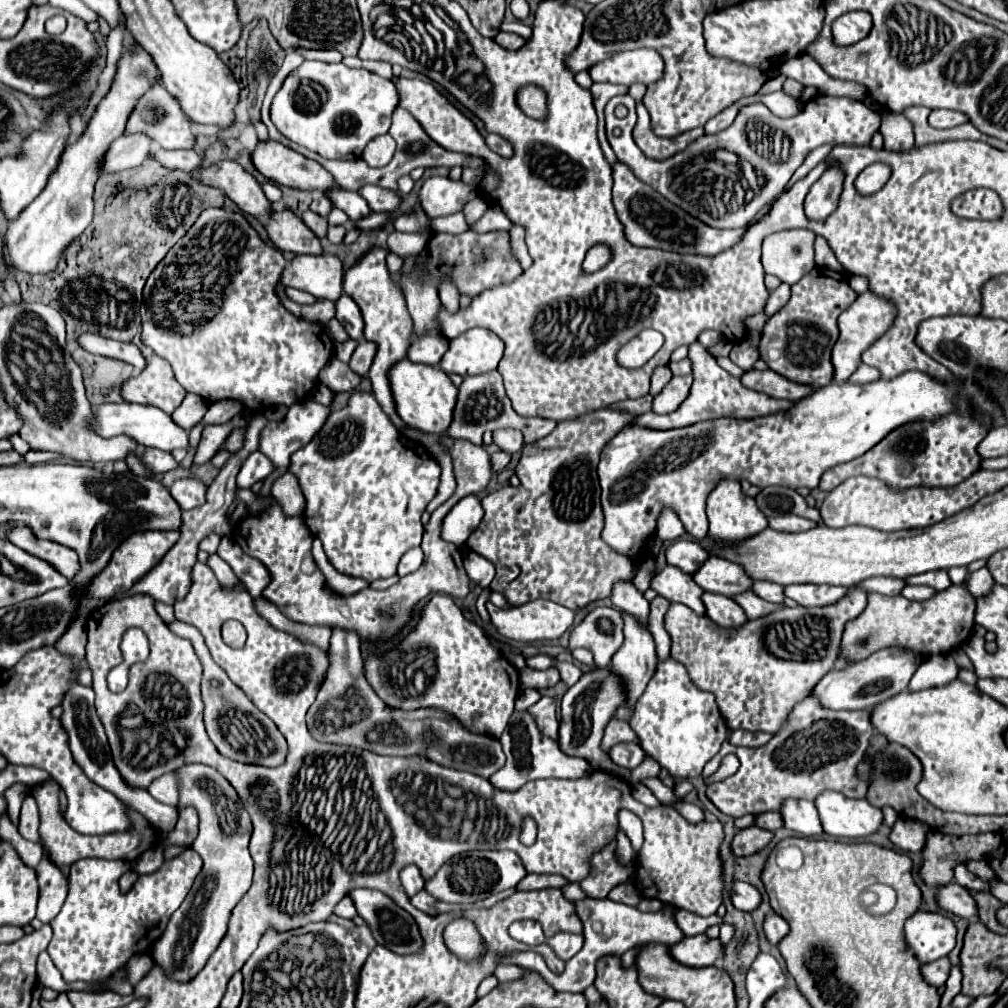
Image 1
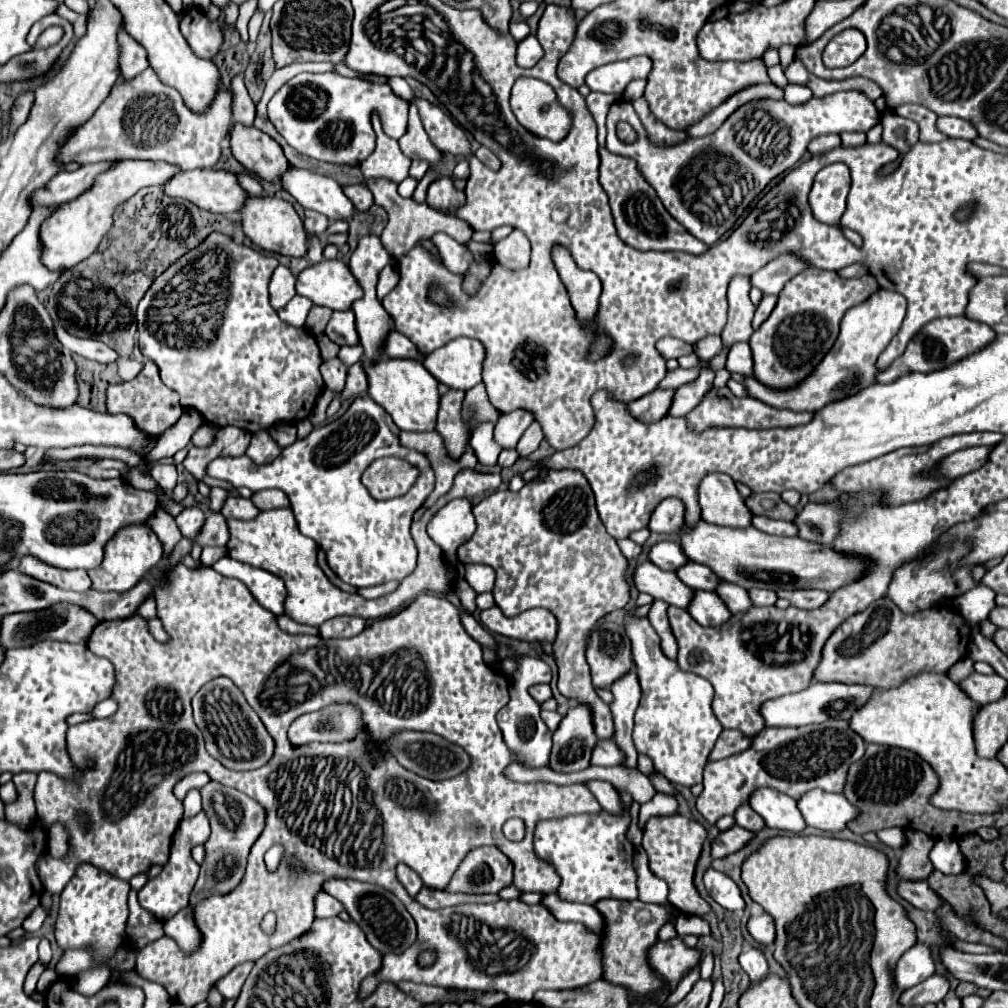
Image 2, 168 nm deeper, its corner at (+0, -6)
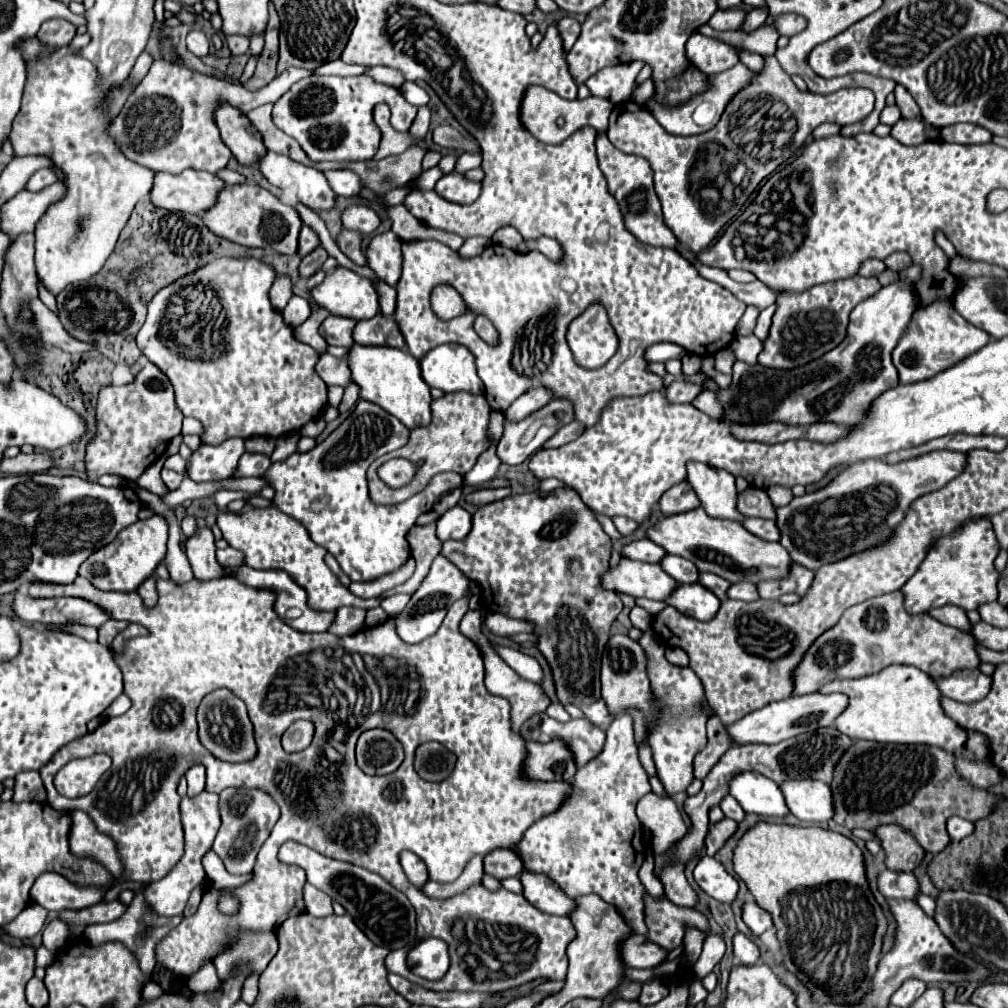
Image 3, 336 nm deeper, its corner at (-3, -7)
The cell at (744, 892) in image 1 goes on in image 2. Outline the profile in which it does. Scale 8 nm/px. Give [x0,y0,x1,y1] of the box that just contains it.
[704,868,744,910]

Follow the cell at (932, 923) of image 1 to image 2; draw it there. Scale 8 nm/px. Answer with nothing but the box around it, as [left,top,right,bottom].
[894,944,936,992]

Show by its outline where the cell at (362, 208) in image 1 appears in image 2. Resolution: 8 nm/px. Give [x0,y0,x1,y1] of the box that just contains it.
[280,166,354,220]

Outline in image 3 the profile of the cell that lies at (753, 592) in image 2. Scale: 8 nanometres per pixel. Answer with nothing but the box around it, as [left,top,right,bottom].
[727,583,759,601]

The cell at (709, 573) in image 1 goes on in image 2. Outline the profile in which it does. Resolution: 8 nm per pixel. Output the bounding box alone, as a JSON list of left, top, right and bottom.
[676,562,718,590]

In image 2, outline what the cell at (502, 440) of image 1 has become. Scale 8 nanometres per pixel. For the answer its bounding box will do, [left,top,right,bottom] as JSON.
[494,408,534,448]

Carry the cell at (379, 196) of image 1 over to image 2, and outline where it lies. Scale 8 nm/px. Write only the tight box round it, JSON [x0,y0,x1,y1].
[342,186,374,212]

